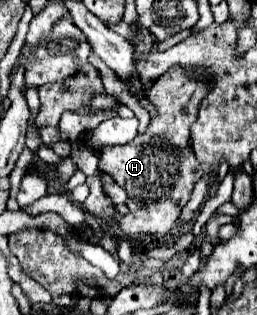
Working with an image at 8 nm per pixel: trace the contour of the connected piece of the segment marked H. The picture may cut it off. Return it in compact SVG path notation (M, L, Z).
M170 68L146 94L150 104L158 108L158 114L150 116L146 132L128 144L100 148L100 172L112 174L116 184L128 194L126 206L130 212L118 220L118 228L126 238L160 240L170 234L190 200L194 184L204 176L190 148L190 124L196 120L198 104L208 92L206 86L200 78L192 80L182 68Z

